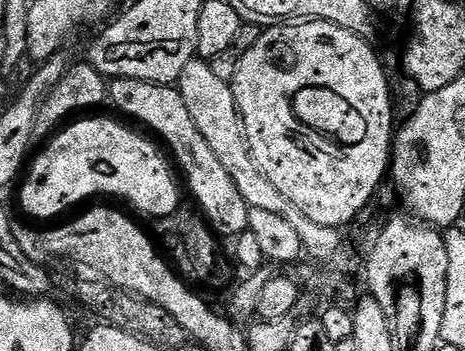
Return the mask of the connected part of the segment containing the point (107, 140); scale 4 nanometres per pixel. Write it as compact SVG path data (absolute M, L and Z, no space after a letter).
M87 118L76 119L71 122L76 124L68 123L62 130L56 131L50 137L51 145L36 160L34 157L30 161L25 179L22 181L23 189L19 192L19 200L29 215L43 220L39 222L51 222L54 221L51 220L54 216L59 216L62 212L69 211L74 204L79 204L82 200L91 200L94 196L120 196L121 199L128 200L137 211L151 216L150 218L168 216L179 211L181 201L179 188L175 185L175 176L171 173L170 166L163 161L162 154L145 137L138 136L137 133L130 132L111 120L83 119Z

